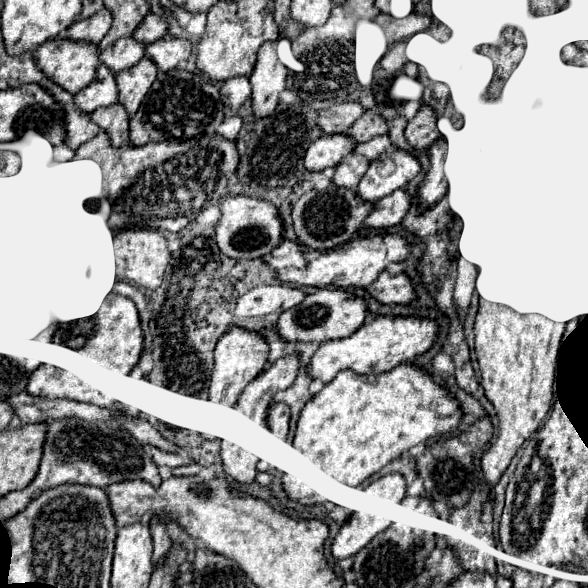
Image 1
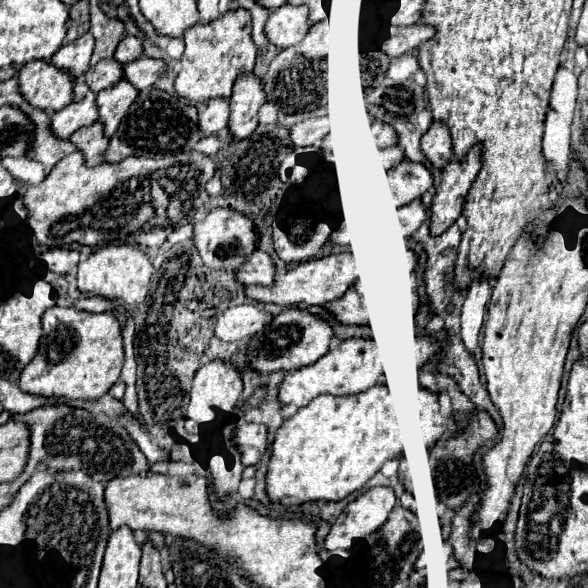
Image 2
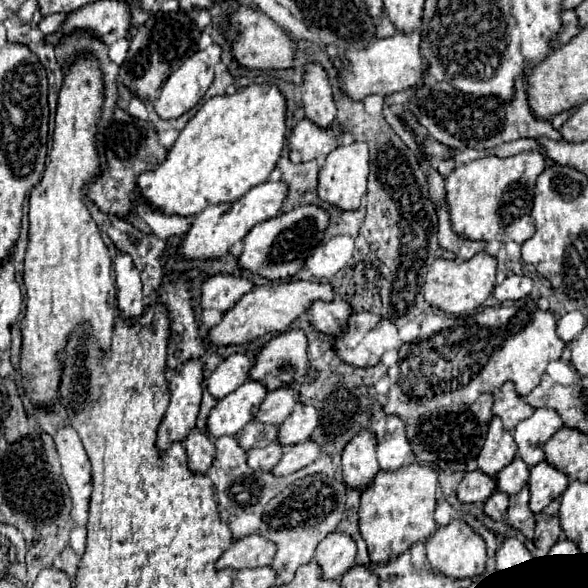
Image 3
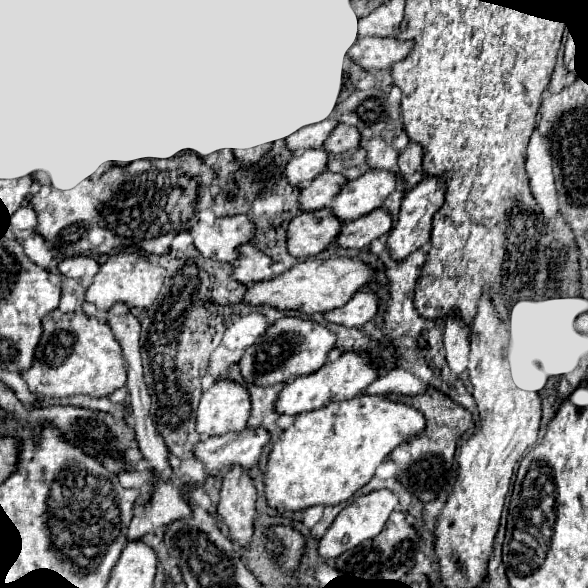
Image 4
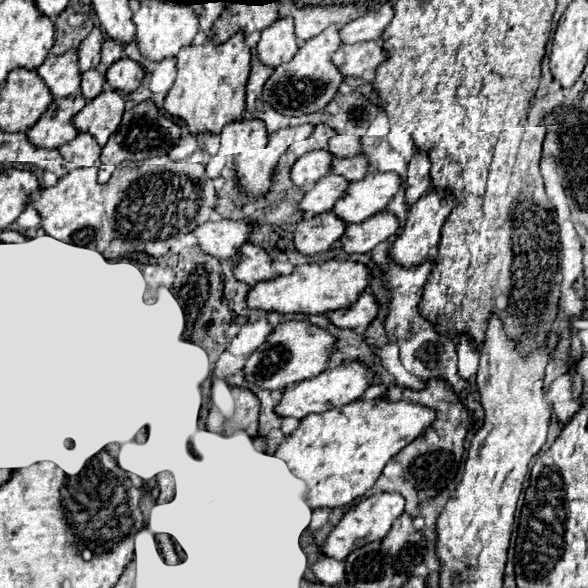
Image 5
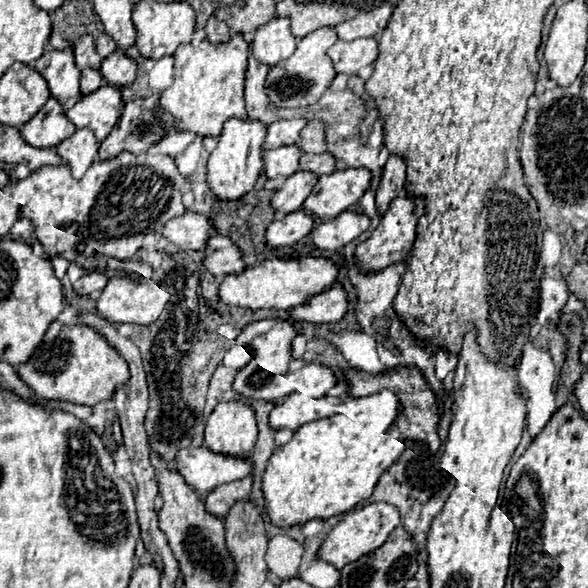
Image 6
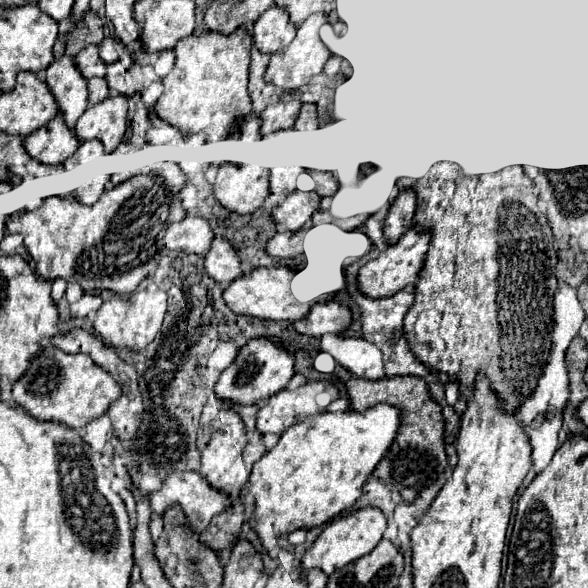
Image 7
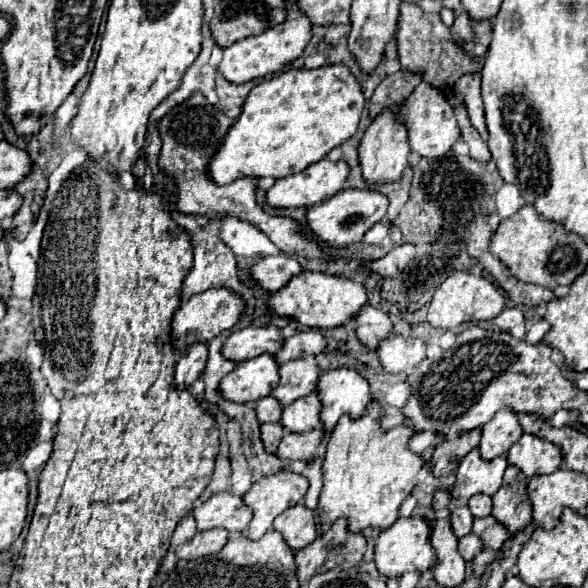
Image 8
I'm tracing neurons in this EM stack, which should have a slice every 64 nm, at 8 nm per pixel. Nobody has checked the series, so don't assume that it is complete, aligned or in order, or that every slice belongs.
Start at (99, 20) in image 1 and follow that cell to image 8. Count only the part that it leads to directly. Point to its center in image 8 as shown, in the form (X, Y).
(510, 505)

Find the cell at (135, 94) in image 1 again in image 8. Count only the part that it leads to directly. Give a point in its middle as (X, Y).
(473, 475)

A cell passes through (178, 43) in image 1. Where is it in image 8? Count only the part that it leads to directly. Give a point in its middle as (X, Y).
(462, 520)

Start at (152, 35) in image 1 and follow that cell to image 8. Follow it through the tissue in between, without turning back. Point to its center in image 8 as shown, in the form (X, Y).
(468, 545)

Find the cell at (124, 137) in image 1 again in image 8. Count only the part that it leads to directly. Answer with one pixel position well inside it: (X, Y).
(497, 434)

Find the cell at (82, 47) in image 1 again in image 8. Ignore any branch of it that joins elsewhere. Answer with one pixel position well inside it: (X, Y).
(563, 489)

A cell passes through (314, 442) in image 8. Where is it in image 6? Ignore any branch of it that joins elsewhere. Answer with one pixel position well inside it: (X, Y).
(285, 133)

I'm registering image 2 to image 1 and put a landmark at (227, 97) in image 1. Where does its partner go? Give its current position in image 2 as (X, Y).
(208, 112)

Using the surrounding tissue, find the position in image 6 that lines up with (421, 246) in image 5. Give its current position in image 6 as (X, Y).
(400, 239)

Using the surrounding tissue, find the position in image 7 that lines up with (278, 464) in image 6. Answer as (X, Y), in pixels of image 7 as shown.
(270, 468)

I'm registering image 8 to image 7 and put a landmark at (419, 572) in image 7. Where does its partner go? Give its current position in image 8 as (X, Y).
(188, 17)

